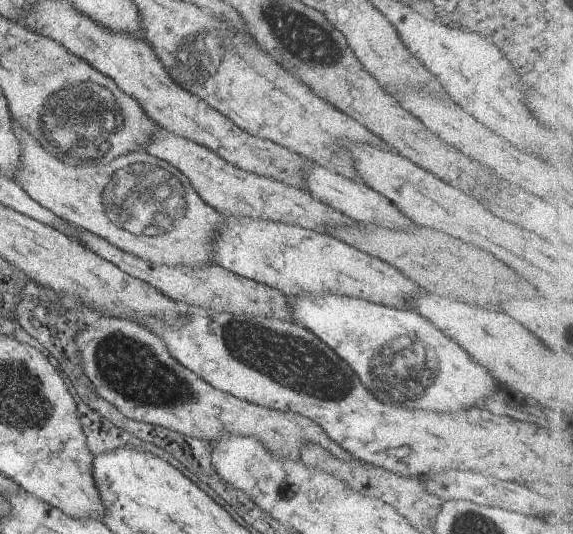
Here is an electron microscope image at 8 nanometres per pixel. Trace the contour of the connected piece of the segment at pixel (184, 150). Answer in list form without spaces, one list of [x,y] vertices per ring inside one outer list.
[[[157,128],[151,141],[144,145],[144,152],[149,156],[166,160],[175,167],[196,190],[202,201],[214,208],[221,215],[233,215],[247,218],[260,218],[273,222],[282,222],[327,233],[325,225],[347,223],[353,225],[353,219],[341,211],[332,209],[314,199],[305,191],[289,184],[280,184],[274,179],[253,174],[230,165],[219,155],[199,143],[180,137],[163,128]]]

